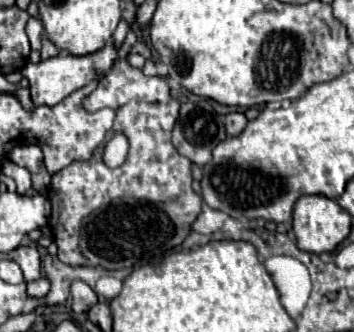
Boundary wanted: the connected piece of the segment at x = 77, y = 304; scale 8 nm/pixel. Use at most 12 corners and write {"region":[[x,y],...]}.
{"region":[[82,280],[72,282],[72,310],[88,312],[98,302]]}

